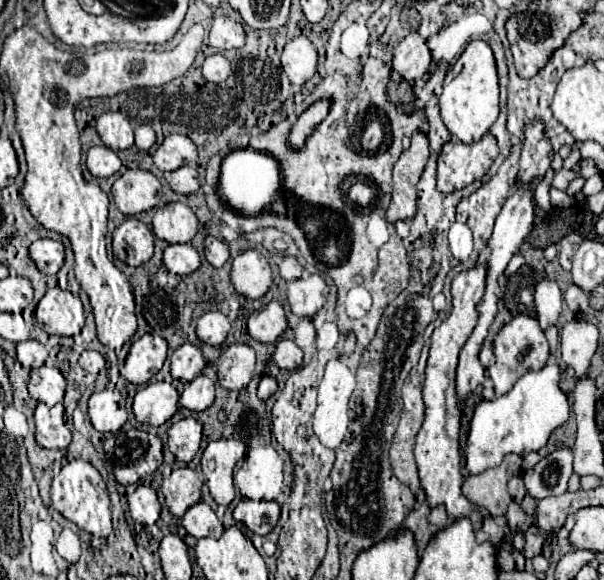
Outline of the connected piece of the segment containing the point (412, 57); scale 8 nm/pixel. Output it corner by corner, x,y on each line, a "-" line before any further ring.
412,32
396,46
392,70
398,72
400,78
404,78
406,82
414,82
428,72
430,60
432,56
426,42
420,38
420,34

